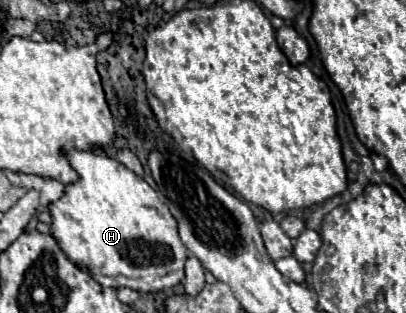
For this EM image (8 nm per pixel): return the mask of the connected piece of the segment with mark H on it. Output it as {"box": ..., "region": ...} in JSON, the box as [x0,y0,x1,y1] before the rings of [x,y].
{"box":[48,148,188,292],"region":[[[70,148],[66,156],[70,166],[78,172],[78,180],[66,184],[62,196],[48,204],[48,212],[52,216],[52,236],[56,242],[60,242],[64,254],[68,254],[68,258],[80,266],[80,270],[88,272],[102,286],[128,286],[138,292],[160,292],[180,284],[184,278],[188,250],[180,242],[174,216],[170,214],[168,206],[162,204],[156,190],[114,158],[76,148]]]}

